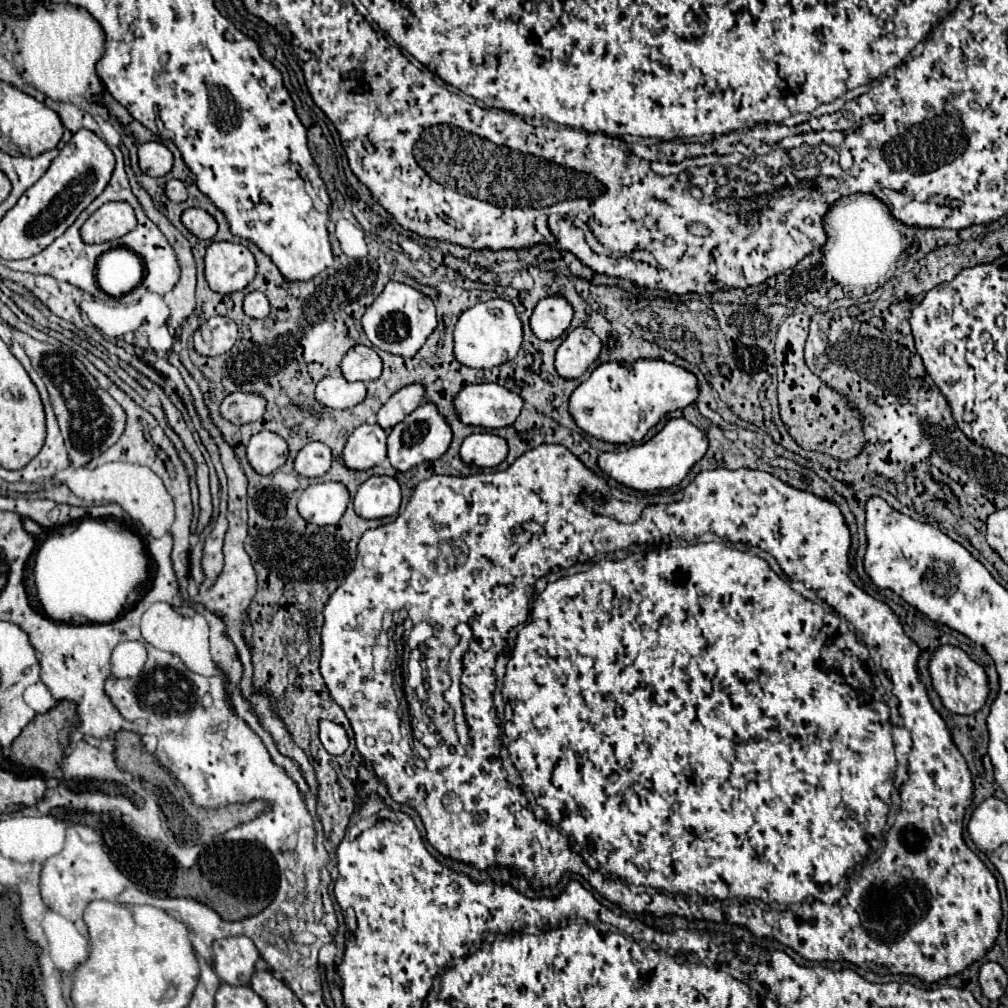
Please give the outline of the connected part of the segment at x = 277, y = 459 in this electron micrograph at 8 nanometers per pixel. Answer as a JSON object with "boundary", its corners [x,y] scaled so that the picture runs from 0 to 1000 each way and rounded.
{"boundary":[[[267,427],[249,433],[245,440],[245,456],[257,470],[269,470],[279,464],[285,456],[285,450],[285,438],[277,431]]]}

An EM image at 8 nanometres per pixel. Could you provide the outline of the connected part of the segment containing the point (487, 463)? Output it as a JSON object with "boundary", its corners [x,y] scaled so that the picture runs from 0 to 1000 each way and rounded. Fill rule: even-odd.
{"boundary":[[[471,429],[459,437],[457,454],[461,460],[489,464],[503,454],[503,437],[487,429]]]}

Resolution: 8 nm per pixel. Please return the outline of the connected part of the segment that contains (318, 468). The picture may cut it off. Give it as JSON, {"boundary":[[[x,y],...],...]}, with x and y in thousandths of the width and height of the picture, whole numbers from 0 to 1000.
{"boundary":[[[307,438],[295,450],[293,466],[299,472],[316,474],[328,464],[328,458],[330,458],[330,450],[328,450],[328,444],[324,440],[320,440],[320,438]]]}

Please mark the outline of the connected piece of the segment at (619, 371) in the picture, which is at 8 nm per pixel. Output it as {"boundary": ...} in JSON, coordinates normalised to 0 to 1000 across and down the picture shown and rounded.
{"boundary":[[[636,355],[628,361],[598,359],[588,367],[584,377],[580,377],[570,385],[570,389],[564,395],[564,409],[574,421],[574,425],[586,431],[588,435],[608,438],[608,440],[628,440],[628,438],[636,438],[642,427],[648,425],[660,411],[688,401],[691,393],[693,393],[691,373],[672,361],[666,361],[660,357],[644,357],[644,355]]]}

